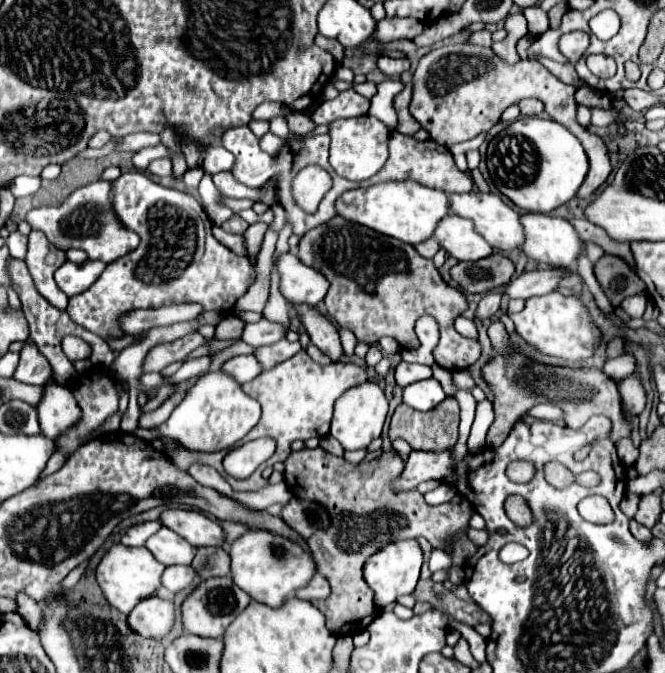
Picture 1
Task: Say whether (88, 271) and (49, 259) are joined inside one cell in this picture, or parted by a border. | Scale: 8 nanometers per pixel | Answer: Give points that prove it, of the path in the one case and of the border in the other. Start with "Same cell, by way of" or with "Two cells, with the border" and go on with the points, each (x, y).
Two cells, with the border (68, 259), (54, 273), (54, 279), (57, 286), (69, 297)

